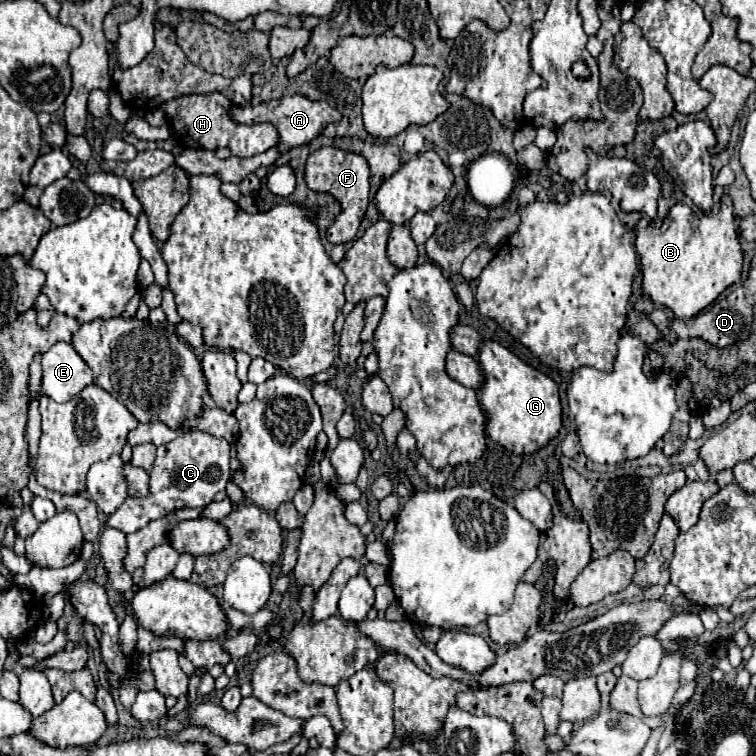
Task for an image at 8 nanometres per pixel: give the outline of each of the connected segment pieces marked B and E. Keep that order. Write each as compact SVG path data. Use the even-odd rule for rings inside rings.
M723 194L721 208L715 216L699 216L683 202L677 202L669 210L661 228L655 228L653 222L643 216L635 226L635 236L635 248L643 268L643 292L649 294L655 304L671 308L677 318L693 318L725 288L741 280L743 248L729 194Z
M67 342L55 344L43 354L43 392L55 402L67 402L85 386L95 384L95 374Z

